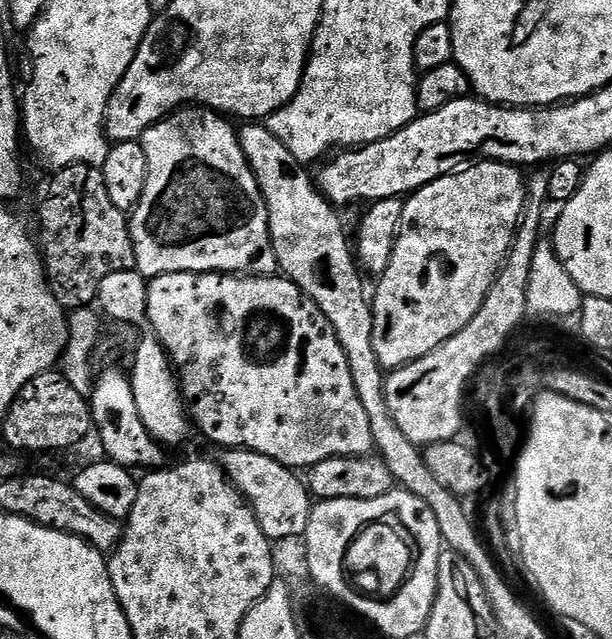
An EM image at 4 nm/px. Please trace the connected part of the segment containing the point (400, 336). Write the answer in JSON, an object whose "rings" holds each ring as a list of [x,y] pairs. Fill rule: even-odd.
{"rings":[[[480,160],[430,182],[404,200],[400,232],[396,236],[390,266],[379,277],[376,296],[374,292],[370,300],[374,318],[374,354],[378,354],[381,368],[401,368],[430,354],[478,314],[494,278],[508,257],[512,237],[524,214],[526,176],[520,172],[523,171],[515,164]]]}

